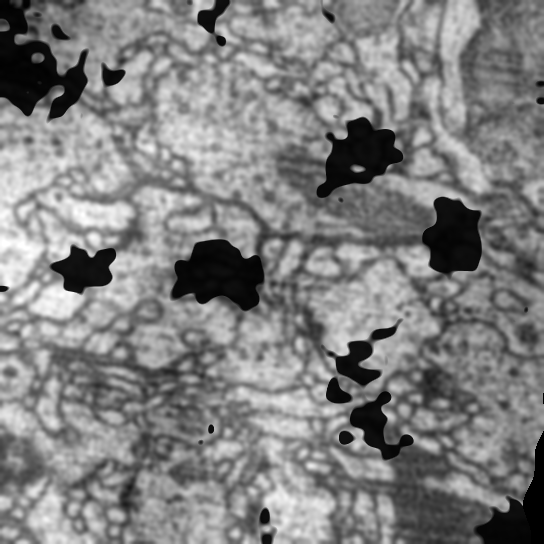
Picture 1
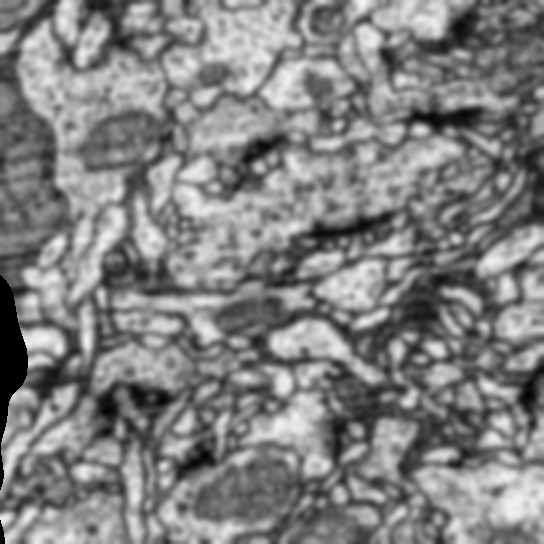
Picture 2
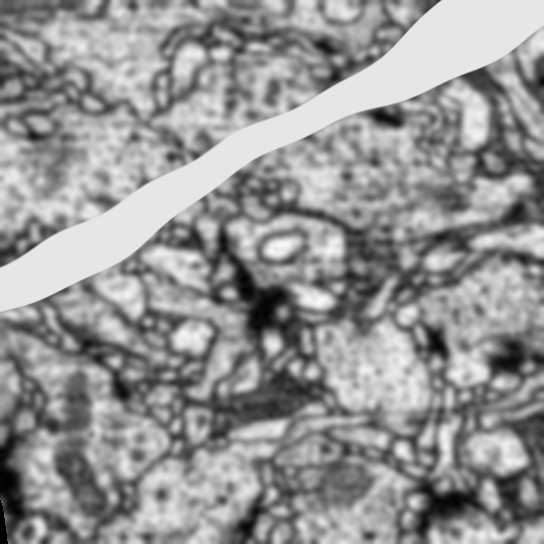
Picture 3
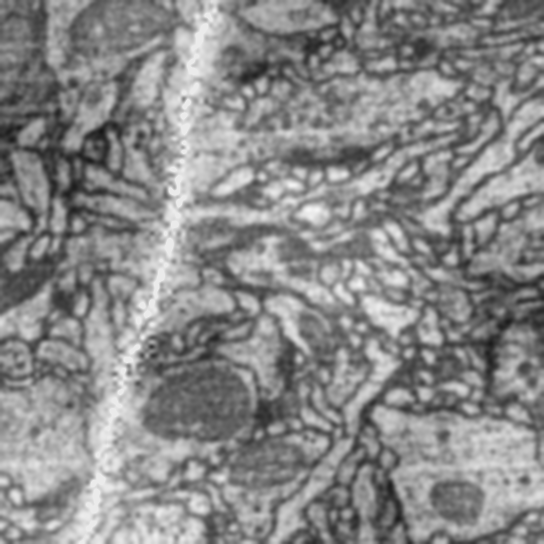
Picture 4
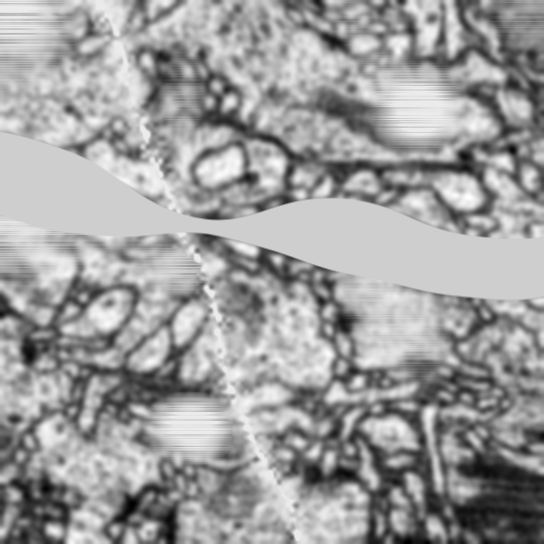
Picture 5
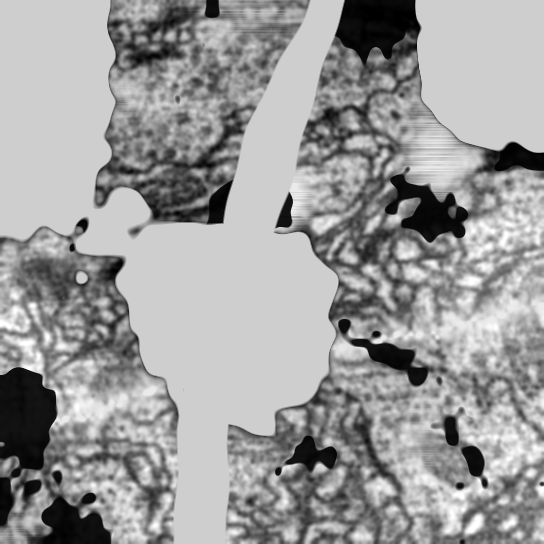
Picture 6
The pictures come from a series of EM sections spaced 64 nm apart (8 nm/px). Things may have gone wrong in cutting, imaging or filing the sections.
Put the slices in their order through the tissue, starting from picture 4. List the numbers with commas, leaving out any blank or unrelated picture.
4, 2, 6, 3, 5, 1

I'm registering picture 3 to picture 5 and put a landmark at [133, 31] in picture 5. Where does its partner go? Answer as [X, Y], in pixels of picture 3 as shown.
[160, 114]

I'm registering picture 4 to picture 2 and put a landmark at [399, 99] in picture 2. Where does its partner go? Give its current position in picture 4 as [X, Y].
[391, 35]

